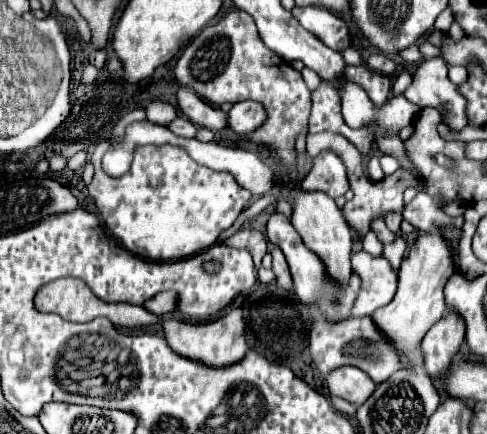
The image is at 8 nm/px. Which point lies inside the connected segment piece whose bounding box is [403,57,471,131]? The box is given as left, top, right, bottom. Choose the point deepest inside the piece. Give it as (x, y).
(430, 87)

